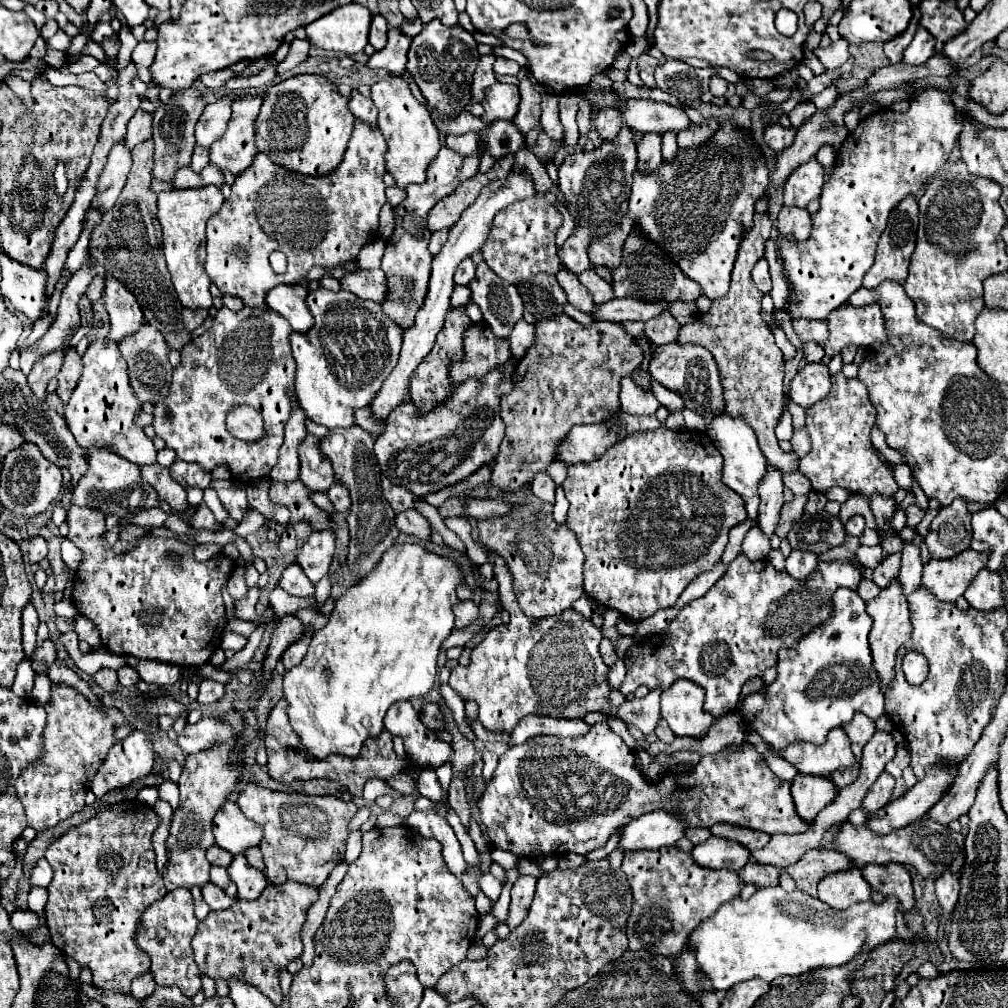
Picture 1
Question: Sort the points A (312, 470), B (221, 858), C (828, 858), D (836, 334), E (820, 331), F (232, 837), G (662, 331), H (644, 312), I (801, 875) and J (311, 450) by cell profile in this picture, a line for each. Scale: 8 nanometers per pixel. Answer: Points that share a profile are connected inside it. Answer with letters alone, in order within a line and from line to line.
A J
B
C I
D
E
F
G
H

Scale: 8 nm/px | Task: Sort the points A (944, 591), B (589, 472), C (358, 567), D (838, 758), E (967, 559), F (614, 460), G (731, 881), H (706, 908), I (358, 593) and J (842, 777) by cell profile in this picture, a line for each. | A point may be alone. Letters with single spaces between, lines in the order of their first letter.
A E
B F
C
D
G H
I
J

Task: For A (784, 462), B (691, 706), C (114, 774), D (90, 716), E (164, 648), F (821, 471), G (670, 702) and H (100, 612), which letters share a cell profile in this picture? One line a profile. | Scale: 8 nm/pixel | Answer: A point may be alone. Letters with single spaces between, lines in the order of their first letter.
A
B G
C
D
E H
F

